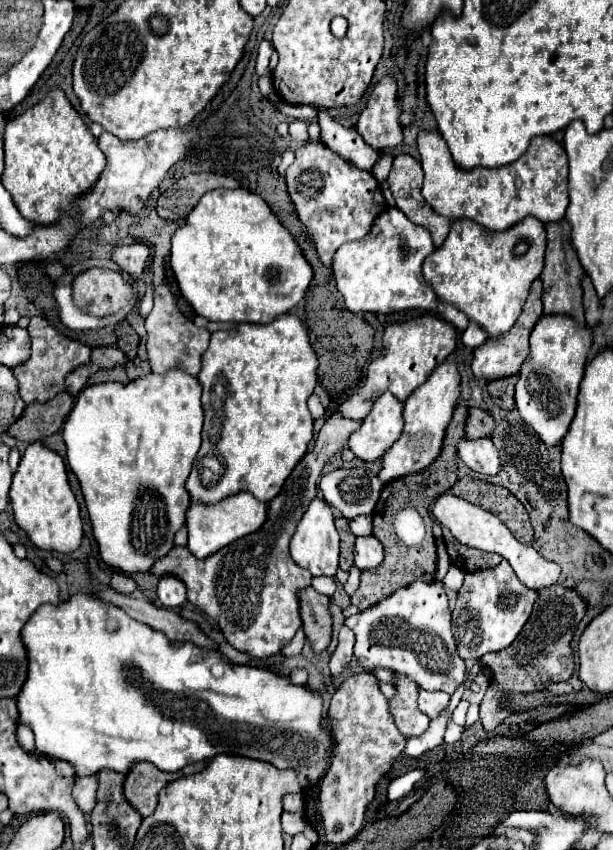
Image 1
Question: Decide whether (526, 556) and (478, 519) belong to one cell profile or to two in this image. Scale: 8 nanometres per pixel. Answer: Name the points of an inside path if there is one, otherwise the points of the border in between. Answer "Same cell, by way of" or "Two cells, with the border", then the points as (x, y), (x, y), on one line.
Same cell, by way of (525, 554)

